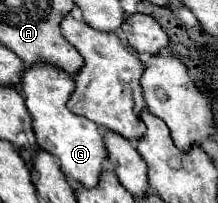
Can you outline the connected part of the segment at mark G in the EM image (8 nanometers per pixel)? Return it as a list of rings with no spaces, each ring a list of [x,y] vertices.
[[[31,65],[23,73],[19,87],[31,113],[39,147],[59,159],[59,167],[69,183],[81,187],[97,187],[107,159],[107,149],[103,143],[105,131],[97,123],[89,123],[89,119],[83,119],[67,109],[67,101],[75,91],[75,81],[71,81],[71,77],[57,67]]]

